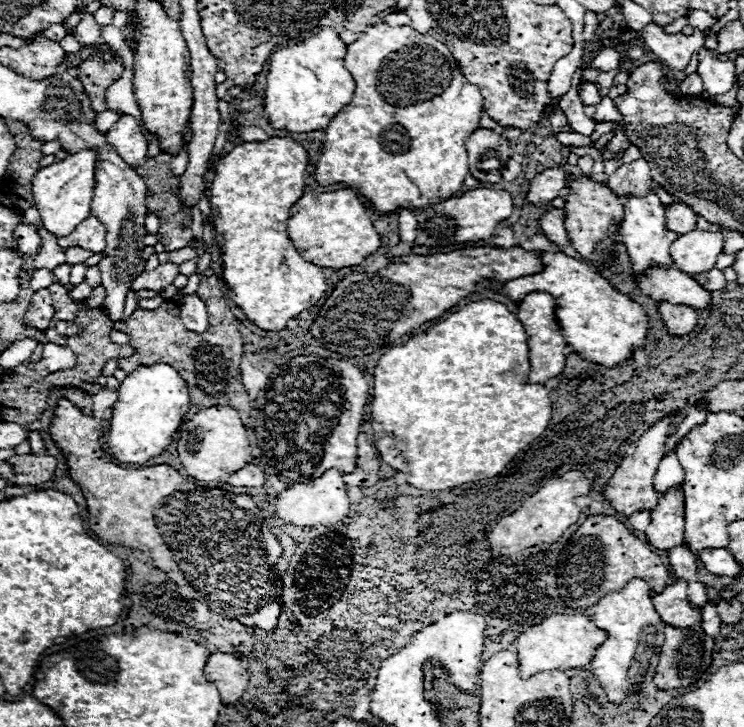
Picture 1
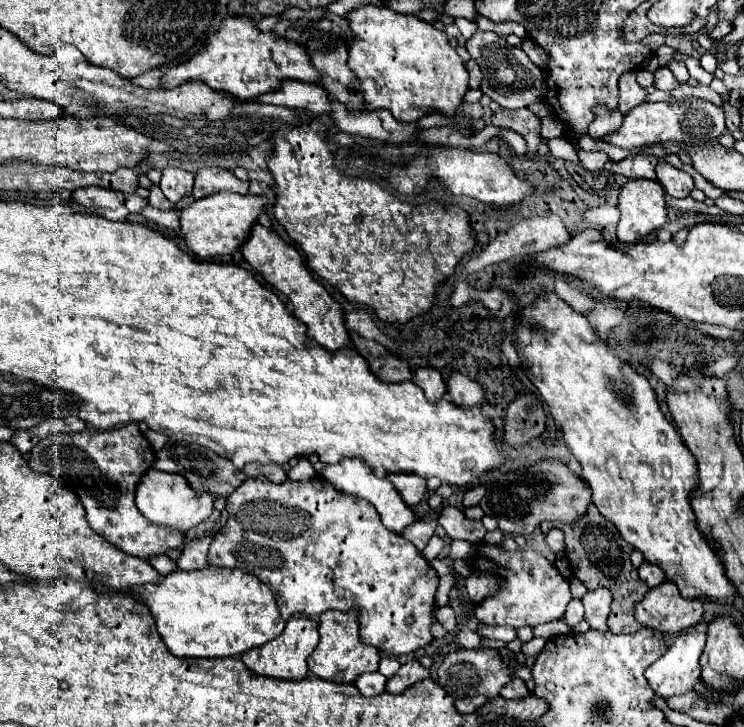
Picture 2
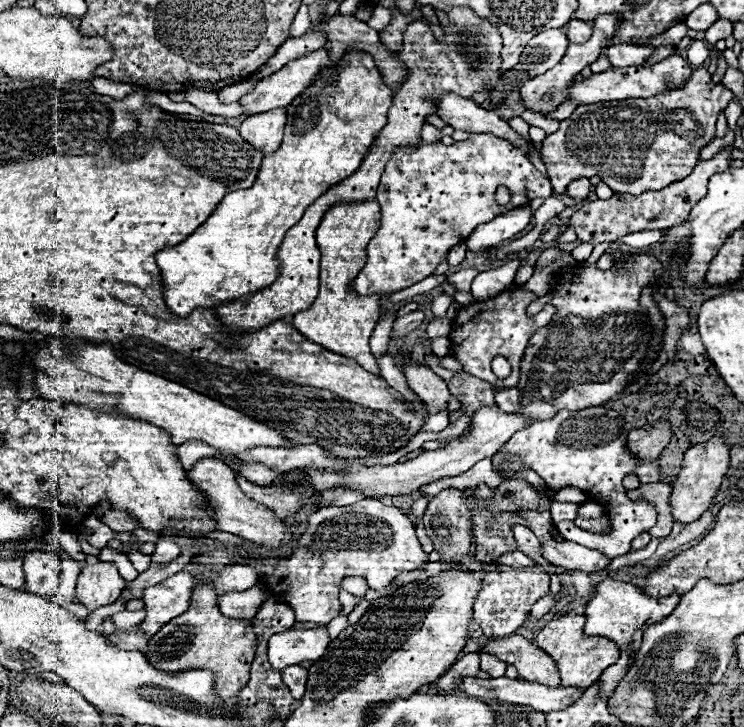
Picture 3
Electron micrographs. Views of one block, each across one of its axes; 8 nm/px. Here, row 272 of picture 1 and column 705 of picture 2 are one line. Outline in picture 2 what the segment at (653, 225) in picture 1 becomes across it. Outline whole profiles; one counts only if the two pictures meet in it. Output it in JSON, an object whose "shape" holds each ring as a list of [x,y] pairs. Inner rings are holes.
{"shape":[[[682,632],[668,652],[646,668],[644,676],[660,698],[690,692],[700,682],[700,654],[706,644],[702,632]]]}

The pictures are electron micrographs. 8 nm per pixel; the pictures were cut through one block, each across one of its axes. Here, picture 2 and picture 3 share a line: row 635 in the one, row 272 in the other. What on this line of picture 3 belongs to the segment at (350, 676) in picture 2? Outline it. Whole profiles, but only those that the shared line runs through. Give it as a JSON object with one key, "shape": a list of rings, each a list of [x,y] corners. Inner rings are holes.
{"shape":[[[364,200],[364,202],[336,202],[330,206],[322,222],[316,230],[318,248],[322,252],[320,260],[320,292],[314,300],[314,304],[292,316],[292,326],[310,342],[320,344],[322,348],[348,356],[356,360],[362,368],[368,372],[378,374],[380,368],[376,364],[376,358],[370,354],[368,340],[372,336],[372,330],[380,318],[380,296],[356,296],[348,294],[348,282],[358,276],[358,272],[366,264],[366,246],[370,238],[380,228],[380,206],[376,200]]]}

